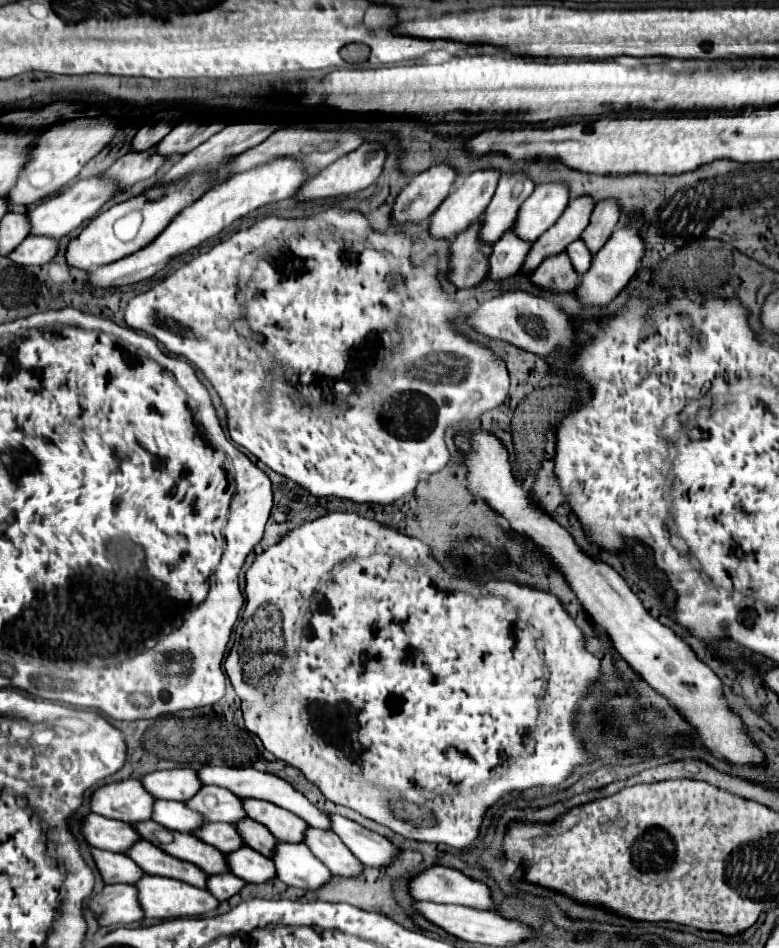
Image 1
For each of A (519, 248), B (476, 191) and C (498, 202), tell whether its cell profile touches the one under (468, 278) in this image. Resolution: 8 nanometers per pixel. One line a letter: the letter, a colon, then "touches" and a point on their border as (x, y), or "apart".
A: touches (488, 260)
B: touches (468, 225)
C: touches (480, 231)

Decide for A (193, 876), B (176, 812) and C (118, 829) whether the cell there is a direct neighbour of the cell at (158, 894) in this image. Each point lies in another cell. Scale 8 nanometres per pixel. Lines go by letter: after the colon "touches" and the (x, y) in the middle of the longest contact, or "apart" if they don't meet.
A: touches (178, 880)
B: apart
C: apart

